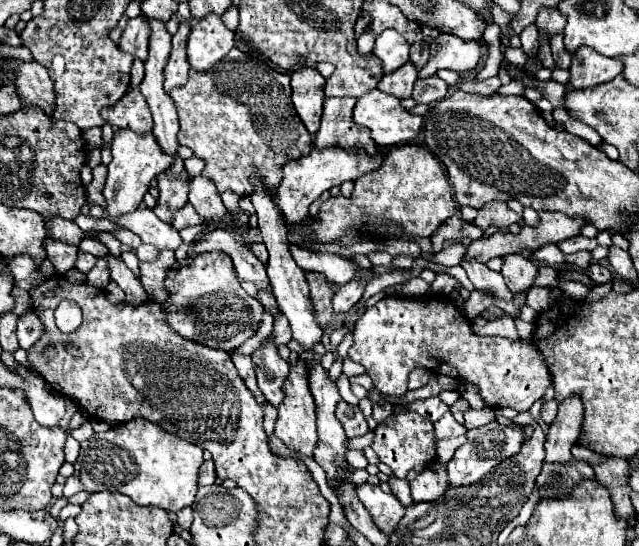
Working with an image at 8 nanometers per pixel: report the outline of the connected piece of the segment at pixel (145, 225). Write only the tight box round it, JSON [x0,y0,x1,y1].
[115,207,183,249]

